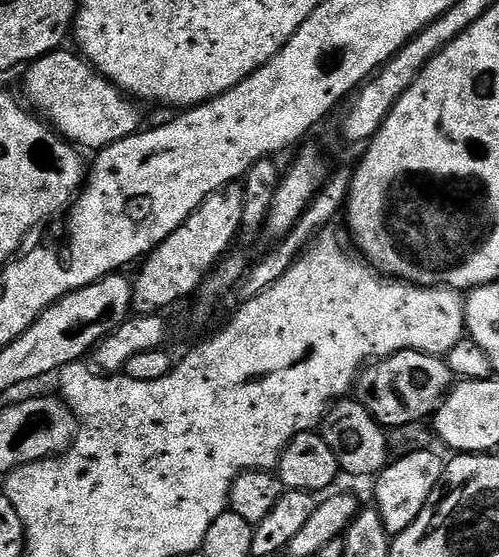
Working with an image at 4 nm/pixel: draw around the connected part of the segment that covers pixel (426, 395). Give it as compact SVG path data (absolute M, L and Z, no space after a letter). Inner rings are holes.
M398 351L362 368L356 380L356 398L384 429L429 420L450 394L456 376L440 355ZM451 382L451 383L450 383Z

